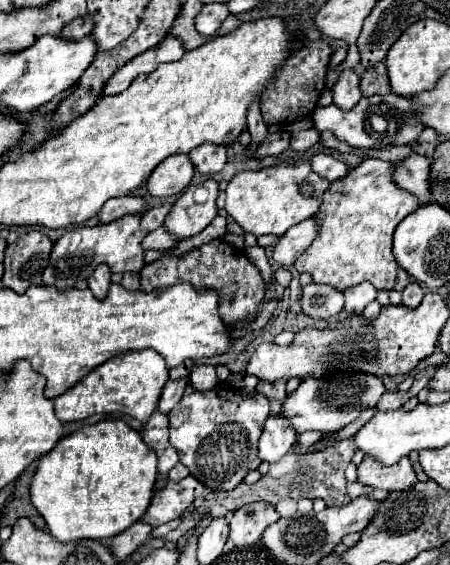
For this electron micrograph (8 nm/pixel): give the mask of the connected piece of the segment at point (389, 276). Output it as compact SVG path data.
M367 159L337 183L331 183L315 215L319 233L315 241L297 259L297 271L309 271L315 283L327 283L345 291L361 281L373 283L375 289L391 291L395 285L397 261L391 253L393 231L401 219L413 213L419 199L399 189L391 179L391 163Z

